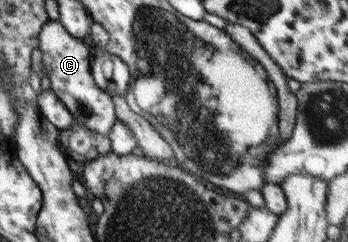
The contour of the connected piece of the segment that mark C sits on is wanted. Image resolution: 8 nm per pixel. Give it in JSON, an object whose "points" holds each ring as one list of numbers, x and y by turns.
{"points":[[59,21,47,22,38,34,39,49,42,52,44,70,50,80,50,90,74,116,74,123,102,135,109,135,117,120,112,96,102,91,94,81,91,62,93,49,87,40,72,37]]}

